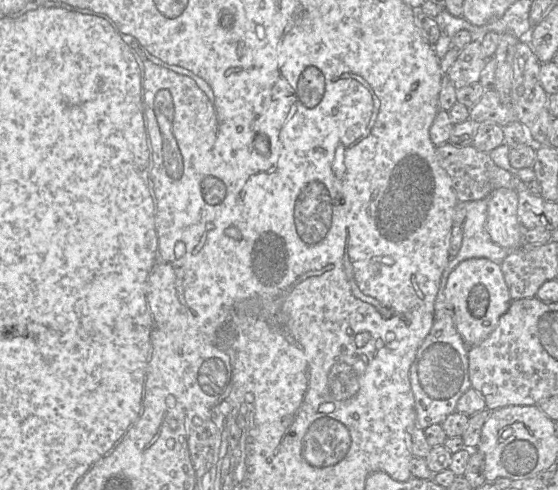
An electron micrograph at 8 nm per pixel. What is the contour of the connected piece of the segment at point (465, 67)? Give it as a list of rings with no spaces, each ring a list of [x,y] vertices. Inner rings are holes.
[[[473,40],[460,51],[447,76],[456,89],[477,83],[488,59],[481,42]]]

